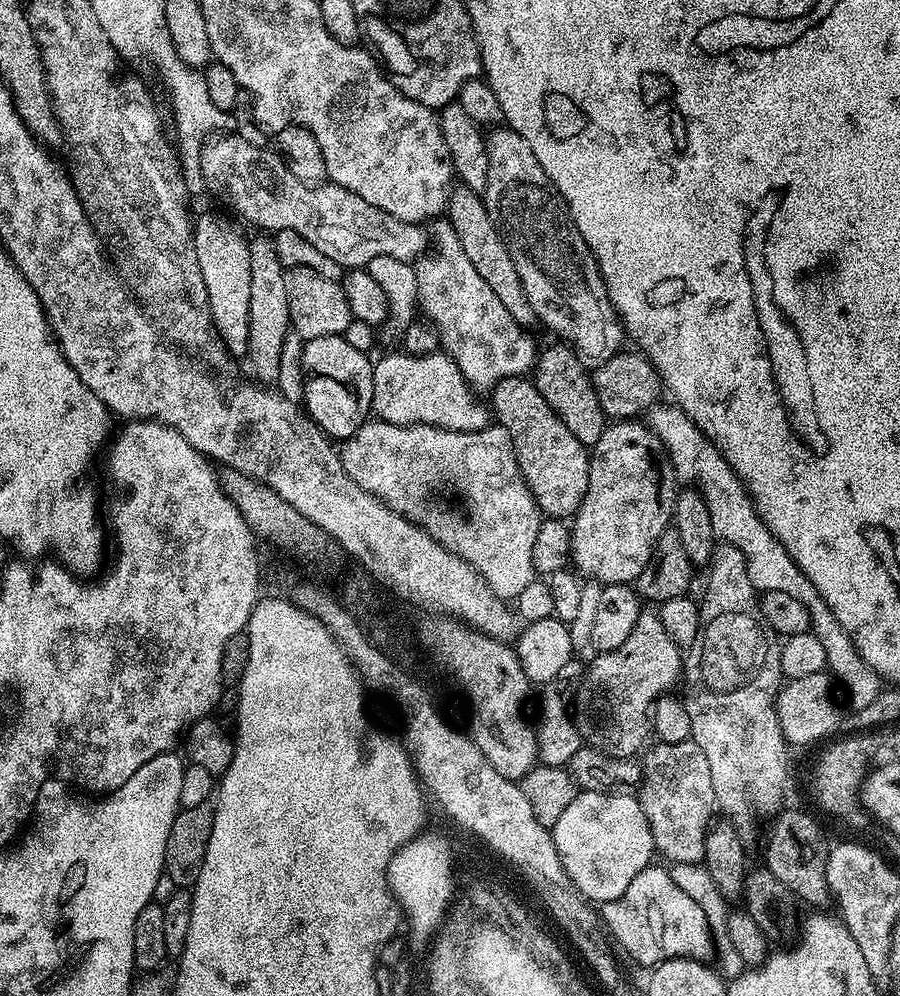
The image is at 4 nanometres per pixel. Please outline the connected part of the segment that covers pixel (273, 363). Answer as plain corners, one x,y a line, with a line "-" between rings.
256,234
248,241
250,252
250,310
249,344
247,362
252,363
252,372
257,381
264,386
275,385
278,378
278,362
282,362
282,342
290,335
292,319
290,306
286,302
286,269
274,250
271,239
264,234

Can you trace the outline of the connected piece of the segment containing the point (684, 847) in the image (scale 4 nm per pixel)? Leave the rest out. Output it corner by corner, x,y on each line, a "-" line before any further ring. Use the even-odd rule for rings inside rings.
691,738
655,745
643,753
638,788
638,799
647,816
653,847
668,860
667,863
701,863
704,859
705,834
713,821
712,812
715,813
717,805
706,754

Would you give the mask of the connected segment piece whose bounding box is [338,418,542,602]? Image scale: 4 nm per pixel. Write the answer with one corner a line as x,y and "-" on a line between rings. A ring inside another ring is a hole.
372,418
361,424
348,440
343,441
338,451
346,474
350,474
350,478
354,478
354,482
358,482
362,490
376,496
380,503
400,515
426,526
428,535
437,544
441,544
447,552
453,552
475,572
479,572
486,586
499,600
515,601
534,579
534,537
538,534
542,513
518,470
510,434
506,434
502,425
492,422
481,432
455,432
436,428
433,424
387,424
384,420
-
443,488
453,488
460,495
468,517
459,516
456,512
439,512
431,504
432,495

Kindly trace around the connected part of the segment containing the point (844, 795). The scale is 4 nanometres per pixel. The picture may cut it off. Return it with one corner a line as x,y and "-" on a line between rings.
869,730
859,734
844,734
841,735
841,740
833,739
828,742
833,744
825,743
819,749
820,761
812,772
812,792
816,795
821,810
829,812
838,823
845,824
848,828
864,828
870,824
870,817
860,803
860,789
865,776
873,767
872,759
884,748
882,733
880,730

